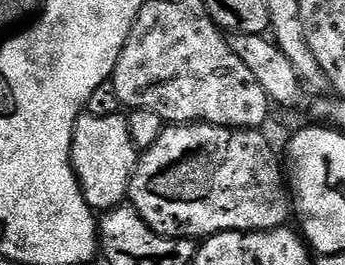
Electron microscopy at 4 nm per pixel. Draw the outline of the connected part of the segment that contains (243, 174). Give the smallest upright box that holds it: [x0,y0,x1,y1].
[128,123,294,241]

